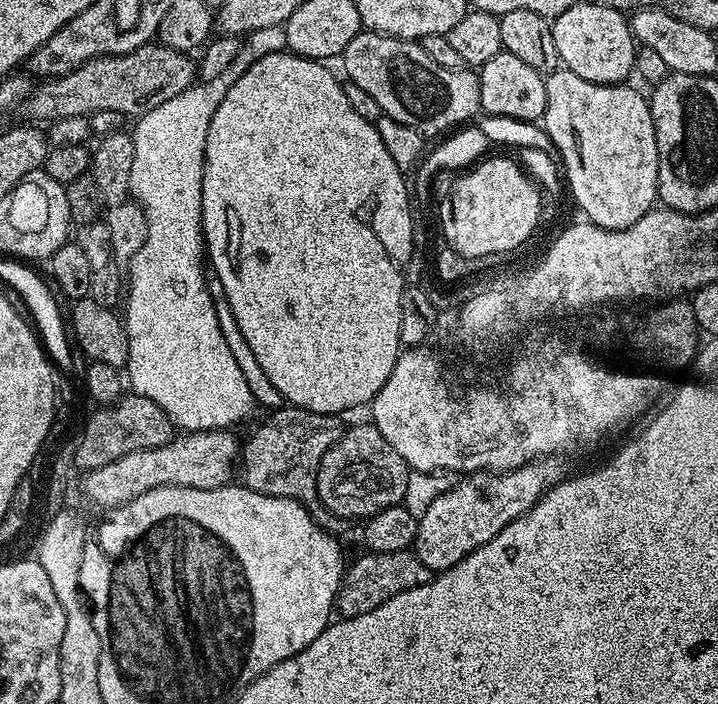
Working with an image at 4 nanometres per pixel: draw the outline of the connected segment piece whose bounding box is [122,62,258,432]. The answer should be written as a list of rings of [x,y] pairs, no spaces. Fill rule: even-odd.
[[[234,62],[218,74],[218,78],[210,78],[193,83],[182,94],[170,98],[170,102],[162,102],[162,106],[154,106],[154,110],[144,113],[135,121],[136,128],[132,132],[134,142],[134,167],[130,169],[130,196],[135,203],[140,205],[146,218],[146,240],[142,248],[131,260],[126,268],[126,298],[128,294],[128,309],[122,312],[125,328],[128,330],[128,363],[126,365],[126,380],[131,391],[137,396],[150,398],[172,419],[173,425],[184,432],[211,432],[213,430],[228,430],[231,424],[240,424],[252,411],[257,411],[258,405],[254,394],[250,394],[250,386],[246,386],[246,377],[242,370],[238,370],[238,362],[234,362],[234,354],[230,354],[230,346],[226,346],[226,338],[222,338],[222,330],[218,330],[218,314],[214,310],[214,302],[208,293],[208,287],[204,281],[206,275],[206,245],[204,243],[204,215],[202,214],[202,178],[204,177],[204,151],[206,150],[206,134],[210,130],[210,122],[214,118],[214,110],[222,106],[222,98],[226,98],[226,90],[234,82],[242,78],[240,68]]]

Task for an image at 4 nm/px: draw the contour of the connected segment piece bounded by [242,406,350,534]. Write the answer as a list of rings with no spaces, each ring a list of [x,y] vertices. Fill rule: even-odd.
[[[281,406],[265,416],[268,417],[257,426],[256,433],[242,444],[243,487],[258,494],[296,500],[308,509],[322,530],[333,534],[346,531],[350,528],[349,521],[332,515],[324,507],[316,489],[316,475],[326,450],[330,450],[330,446],[334,446],[334,442],[345,434],[345,429],[340,428],[339,419],[330,414],[318,414],[314,410],[291,406]]]

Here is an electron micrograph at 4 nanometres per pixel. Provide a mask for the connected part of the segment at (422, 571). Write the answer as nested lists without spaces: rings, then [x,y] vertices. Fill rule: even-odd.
[[[412,550],[390,554],[365,551],[363,555],[345,567],[344,577],[340,579],[334,608],[341,617],[370,614],[370,610],[394,598],[394,594],[414,590],[414,586],[426,586],[426,582],[430,582],[434,575],[426,566],[426,562],[422,562],[422,558],[418,558]]]

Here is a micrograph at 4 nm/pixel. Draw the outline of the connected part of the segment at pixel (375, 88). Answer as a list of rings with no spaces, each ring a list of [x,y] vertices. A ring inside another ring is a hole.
[[[360,31],[354,38],[354,42],[350,42],[350,46],[346,46],[342,57],[344,72],[348,75],[347,79],[353,84],[362,86],[362,90],[366,90],[366,94],[370,94],[370,98],[374,98],[374,102],[378,102],[383,115],[389,116],[390,113],[396,112],[396,116],[400,116],[400,122],[411,128],[415,124],[424,124],[425,134],[434,134],[434,132],[444,134],[455,129],[457,127],[456,112],[460,112],[460,116],[465,122],[471,121],[472,115],[481,111],[480,77],[472,70],[460,71],[460,108],[456,108],[456,104],[452,104],[452,108],[434,111],[429,120],[421,121],[412,120],[412,116],[416,116],[416,112],[412,112],[412,108],[400,108],[400,104],[396,104],[396,92],[392,92],[392,76],[384,76],[384,72],[388,72],[388,60],[400,60],[400,56],[416,56],[416,52],[408,52],[412,43],[411,40],[396,40],[392,36],[382,36],[379,32]],[[392,48],[400,48],[400,52],[392,52]]]

